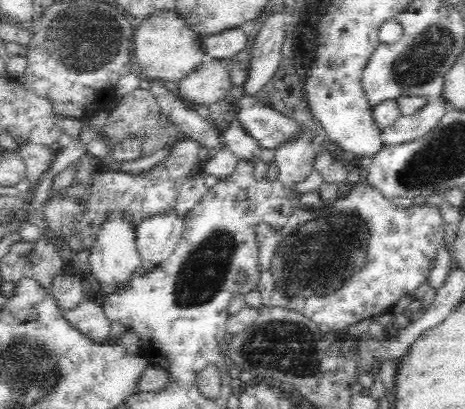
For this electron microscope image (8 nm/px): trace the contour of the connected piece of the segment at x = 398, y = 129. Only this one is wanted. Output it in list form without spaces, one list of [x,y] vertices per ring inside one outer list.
[[[441,96],[438,101],[427,102],[416,114],[400,116],[391,128],[382,131],[383,146],[403,145],[432,132],[447,111]]]

